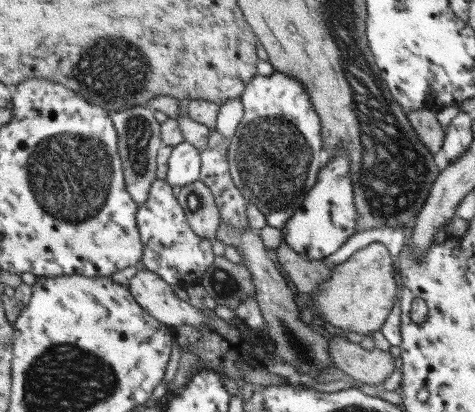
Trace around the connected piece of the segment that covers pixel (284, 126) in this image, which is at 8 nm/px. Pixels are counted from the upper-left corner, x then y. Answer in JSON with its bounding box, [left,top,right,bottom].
[228,71,327,229]

